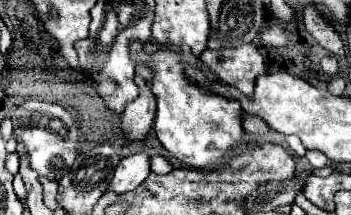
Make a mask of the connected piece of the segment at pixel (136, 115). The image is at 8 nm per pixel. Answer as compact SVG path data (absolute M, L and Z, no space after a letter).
M139 69L135 73L135 81L139 85L139 97L131 101L121 115L123 137L133 143L139 143L149 135L155 119L155 97L143 77L149 77L149 71Z

